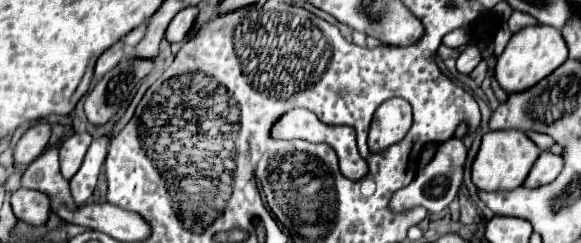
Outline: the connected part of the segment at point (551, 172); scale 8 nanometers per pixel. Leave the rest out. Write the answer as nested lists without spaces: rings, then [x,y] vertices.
[[[545,150],[537,158],[535,168],[531,168],[531,172],[529,172],[529,176],[527,176],[527,180],[525,180],[523,186],[535,188],[535,186],[549,184],[549,182],[553,182],[559,176],[561,170],[563,170],[563,156]]]

